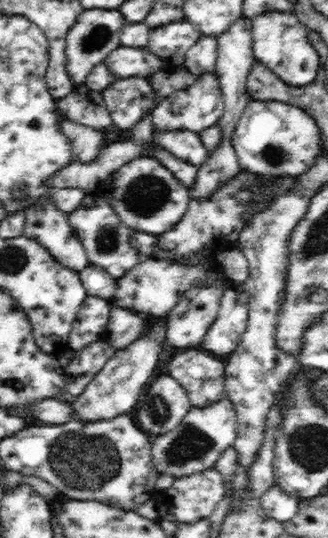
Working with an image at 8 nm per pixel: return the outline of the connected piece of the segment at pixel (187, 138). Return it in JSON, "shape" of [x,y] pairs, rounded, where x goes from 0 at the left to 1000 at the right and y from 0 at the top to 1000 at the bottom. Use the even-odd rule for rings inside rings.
{"shape":[[[534,242],[466,247],[466,268],[503,275],[558,299],[607,310],[628,301],[637,279],[619,270],[604,245]]]}

